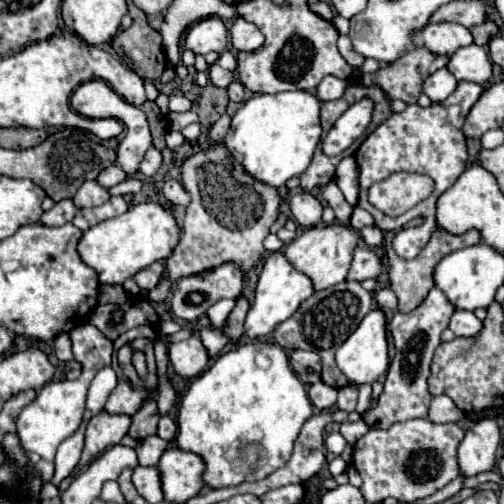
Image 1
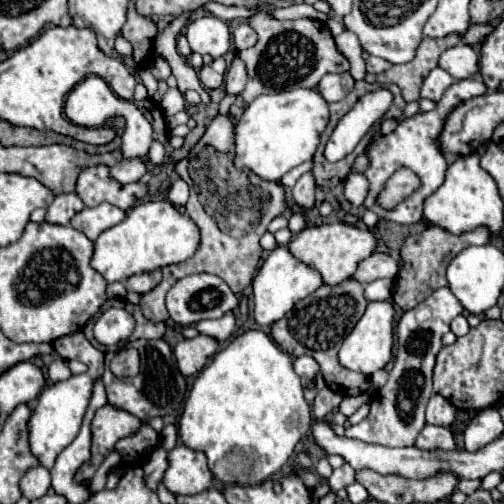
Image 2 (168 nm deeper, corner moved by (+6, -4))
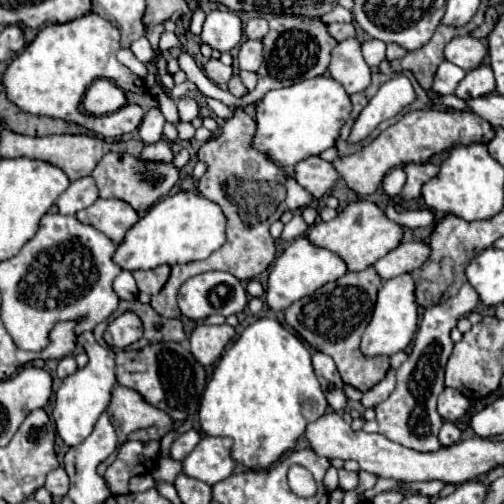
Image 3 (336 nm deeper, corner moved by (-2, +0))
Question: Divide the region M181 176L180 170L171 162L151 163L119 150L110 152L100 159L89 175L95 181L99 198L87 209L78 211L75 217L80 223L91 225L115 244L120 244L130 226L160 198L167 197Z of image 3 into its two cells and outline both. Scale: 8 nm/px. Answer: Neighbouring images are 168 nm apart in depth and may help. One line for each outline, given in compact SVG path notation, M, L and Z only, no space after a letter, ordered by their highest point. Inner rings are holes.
M119 150L105 154L89 175L95 181L99 198L126 201L137 211L138 216L144 215L145 211L148 211L149 207L152 207L160 198L167 197L181 176L180 170L171 162L145 162L139 157L122 153Z
M98 198L87 209L81 209L75 217L86 225L91 225L106 235L115 244L123 242L130 226L138 221L137 211L121 199Z

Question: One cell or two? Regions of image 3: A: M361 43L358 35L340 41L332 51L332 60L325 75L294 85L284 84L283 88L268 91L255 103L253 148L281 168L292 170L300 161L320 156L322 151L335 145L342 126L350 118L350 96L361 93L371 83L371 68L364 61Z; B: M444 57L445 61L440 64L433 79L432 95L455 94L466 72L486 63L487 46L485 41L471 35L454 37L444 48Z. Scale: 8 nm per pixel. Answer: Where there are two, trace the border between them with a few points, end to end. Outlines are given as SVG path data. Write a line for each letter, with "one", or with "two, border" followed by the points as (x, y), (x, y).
A: two, border (327, 73), (343, 87), (349, 96)
B: two, border (445, 60), (457, 64), (466, 71)

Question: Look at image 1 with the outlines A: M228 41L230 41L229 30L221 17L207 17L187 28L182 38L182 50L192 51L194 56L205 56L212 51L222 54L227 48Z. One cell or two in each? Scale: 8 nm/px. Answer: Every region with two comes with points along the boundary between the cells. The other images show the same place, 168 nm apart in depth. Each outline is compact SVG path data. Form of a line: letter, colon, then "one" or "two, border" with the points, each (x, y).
A: one

